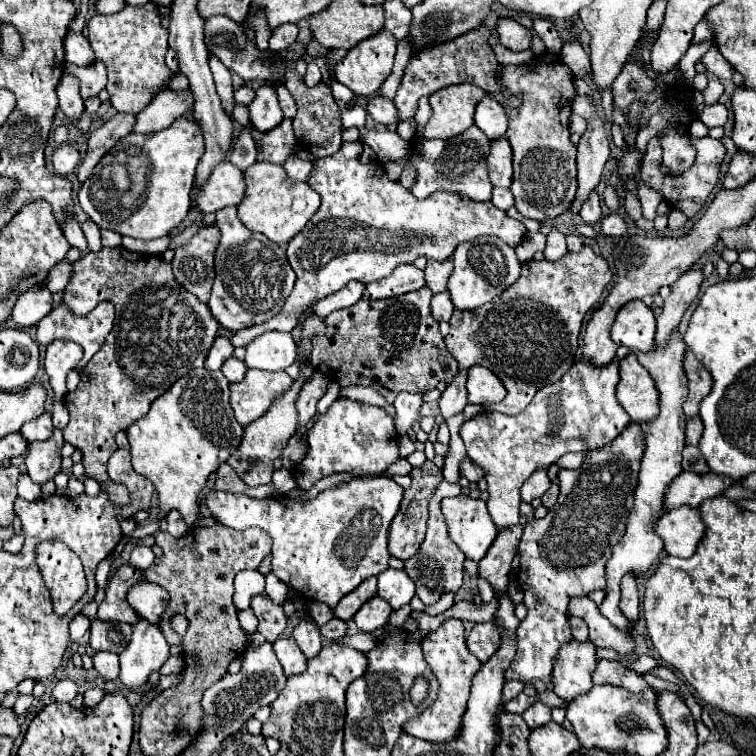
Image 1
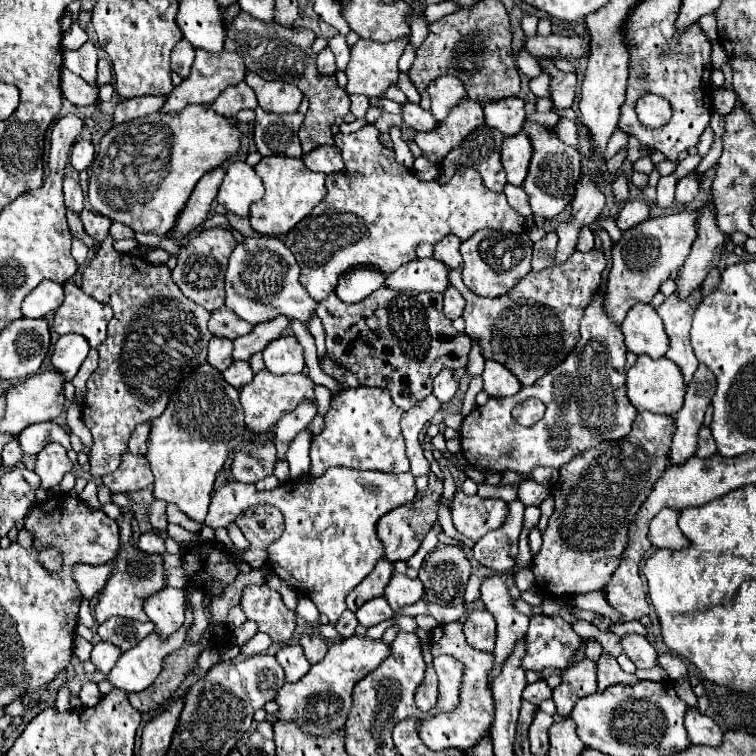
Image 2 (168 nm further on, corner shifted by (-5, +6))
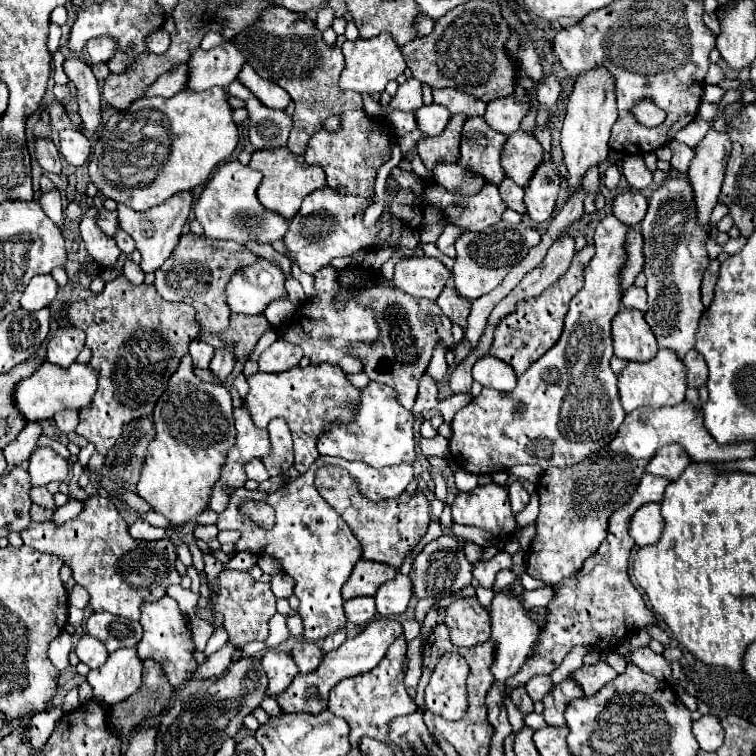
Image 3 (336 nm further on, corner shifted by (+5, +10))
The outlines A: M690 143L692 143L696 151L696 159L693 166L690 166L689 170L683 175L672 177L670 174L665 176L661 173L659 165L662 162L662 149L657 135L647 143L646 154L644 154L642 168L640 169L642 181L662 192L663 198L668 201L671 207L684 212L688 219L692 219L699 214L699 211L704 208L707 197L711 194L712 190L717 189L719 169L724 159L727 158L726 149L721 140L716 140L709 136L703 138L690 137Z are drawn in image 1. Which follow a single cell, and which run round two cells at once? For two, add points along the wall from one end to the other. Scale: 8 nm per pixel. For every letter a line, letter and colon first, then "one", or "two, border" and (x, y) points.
A: one

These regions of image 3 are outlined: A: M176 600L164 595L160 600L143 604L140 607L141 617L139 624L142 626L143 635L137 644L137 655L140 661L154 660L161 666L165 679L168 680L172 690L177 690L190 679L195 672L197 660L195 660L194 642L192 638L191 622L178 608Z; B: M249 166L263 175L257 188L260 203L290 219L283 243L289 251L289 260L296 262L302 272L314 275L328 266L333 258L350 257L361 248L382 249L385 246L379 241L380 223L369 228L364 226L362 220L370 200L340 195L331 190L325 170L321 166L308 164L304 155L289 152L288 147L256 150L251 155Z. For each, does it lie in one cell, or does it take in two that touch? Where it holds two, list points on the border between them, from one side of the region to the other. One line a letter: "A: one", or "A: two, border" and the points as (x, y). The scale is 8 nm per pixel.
A: one
B: two, border (326, 185), (312, 191), (301, 202), (298, 211), (290, 219)

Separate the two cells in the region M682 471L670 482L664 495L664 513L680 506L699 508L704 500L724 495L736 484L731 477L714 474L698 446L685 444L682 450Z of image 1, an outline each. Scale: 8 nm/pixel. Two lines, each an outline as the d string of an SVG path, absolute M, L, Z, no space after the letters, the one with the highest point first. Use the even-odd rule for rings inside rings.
M685 444L682 450L682 471L693 471L696 473L709 472L709 465L705 457L702 457L702 452L698 446L691 446L691 444Z
M681 471L670 482L664 495L664 513L680 506L699 508L704 500L724 495L729 487L736 484L731 477L714 474L713 471L696 473Z

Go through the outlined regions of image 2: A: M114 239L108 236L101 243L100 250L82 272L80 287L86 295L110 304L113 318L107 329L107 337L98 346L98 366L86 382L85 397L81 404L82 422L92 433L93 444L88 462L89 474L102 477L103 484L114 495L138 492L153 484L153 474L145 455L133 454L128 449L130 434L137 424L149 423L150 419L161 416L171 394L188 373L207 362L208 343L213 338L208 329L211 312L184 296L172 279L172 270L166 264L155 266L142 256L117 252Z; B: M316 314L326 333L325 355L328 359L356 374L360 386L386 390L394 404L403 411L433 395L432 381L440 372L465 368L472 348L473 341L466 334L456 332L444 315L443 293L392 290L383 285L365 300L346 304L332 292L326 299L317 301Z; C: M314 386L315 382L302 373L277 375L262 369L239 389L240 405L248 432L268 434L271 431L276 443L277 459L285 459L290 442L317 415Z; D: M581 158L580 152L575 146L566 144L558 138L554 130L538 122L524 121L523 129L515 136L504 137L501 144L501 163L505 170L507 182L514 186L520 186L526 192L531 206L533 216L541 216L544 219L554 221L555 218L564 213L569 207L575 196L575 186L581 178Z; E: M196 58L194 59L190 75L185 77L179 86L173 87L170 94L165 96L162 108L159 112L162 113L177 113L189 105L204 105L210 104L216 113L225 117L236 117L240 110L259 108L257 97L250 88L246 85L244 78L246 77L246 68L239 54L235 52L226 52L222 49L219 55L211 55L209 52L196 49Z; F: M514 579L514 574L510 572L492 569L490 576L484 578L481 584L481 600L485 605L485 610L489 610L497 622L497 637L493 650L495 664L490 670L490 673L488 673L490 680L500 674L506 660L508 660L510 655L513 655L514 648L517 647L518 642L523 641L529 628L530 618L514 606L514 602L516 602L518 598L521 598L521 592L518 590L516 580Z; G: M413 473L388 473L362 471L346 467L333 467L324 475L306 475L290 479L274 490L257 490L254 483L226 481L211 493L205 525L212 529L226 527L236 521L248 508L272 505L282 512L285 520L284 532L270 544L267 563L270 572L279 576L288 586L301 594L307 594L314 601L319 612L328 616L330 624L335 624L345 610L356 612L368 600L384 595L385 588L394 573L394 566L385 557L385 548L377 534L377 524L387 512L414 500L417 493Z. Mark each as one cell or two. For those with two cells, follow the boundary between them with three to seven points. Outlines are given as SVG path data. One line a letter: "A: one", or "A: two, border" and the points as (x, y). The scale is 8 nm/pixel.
A: two, border (127, 449), (121, 454), (117, 467), (102, 477)
B: one
C: two, border (314, 401), (303, 399), (286, 413), (271, 430)
D: two, border (523, 128), (530, 144), (530, 159), (521, 186)
E: two, border (242, 82), (239, 81), (228, 85), (210, 104)
F: one
G: two, border (384, 557), (378, 561), (373, 569), (345, 597), (344, 601), (347, 609)

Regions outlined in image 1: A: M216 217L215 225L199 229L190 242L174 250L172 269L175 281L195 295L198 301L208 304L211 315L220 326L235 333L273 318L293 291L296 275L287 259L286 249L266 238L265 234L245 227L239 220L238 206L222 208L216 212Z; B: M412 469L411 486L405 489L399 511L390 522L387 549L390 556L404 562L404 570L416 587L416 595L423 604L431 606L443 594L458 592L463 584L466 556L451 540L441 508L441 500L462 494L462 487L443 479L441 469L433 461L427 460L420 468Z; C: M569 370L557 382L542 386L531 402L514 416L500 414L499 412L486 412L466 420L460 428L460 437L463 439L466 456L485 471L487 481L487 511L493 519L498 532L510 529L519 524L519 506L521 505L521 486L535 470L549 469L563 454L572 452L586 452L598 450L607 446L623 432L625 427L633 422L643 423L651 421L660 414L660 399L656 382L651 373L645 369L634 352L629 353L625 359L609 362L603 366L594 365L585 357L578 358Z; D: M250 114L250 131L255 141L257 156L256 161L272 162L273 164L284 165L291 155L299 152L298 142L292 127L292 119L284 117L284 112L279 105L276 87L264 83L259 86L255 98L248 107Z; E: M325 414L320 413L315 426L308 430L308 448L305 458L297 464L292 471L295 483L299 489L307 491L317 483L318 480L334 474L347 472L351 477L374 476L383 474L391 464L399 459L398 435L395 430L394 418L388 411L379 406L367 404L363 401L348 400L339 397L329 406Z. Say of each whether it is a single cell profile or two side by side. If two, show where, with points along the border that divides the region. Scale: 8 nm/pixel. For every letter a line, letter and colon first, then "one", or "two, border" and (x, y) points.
A: two, border (216, 224), (219, 231), (219, 241), (214, 253), (215, 276), (208, 303)
B: two, border (442, 478), (427, 504), (427, 526), (423, 540), (413, 555), (404, 562)
C: two, border (619, 362), (619, 379), (615, 386), (615, 396), (618, 403), (632, 420)
D: two, border (284, 119), (271, 129), (263, 132), (251, 125)
E: one

